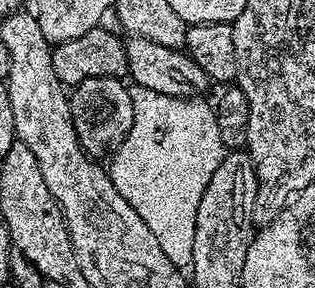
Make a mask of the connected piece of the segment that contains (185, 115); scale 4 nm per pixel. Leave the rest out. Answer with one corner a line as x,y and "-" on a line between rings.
137,85
130,87
134,120
132,129
128,129
128,137
113,152
108,163
110,180
114,188
140,213
140,221
152,229
156,236
156,245
164,249
168,261
180,269
189,268
192,261
192,241
196,237
196,209
200,205
200,197
204,197
204,189
208,189
208,181
212,181
212,173
220,169
220,161
228,153
228,149
220,141
220,125
216,125
216,111
202,97
181,99
168,97
164,93
152,93
152,89
144,89

